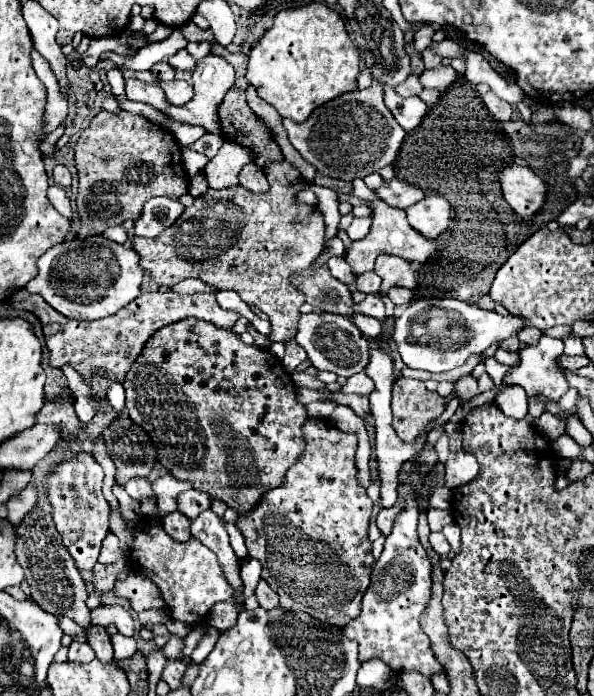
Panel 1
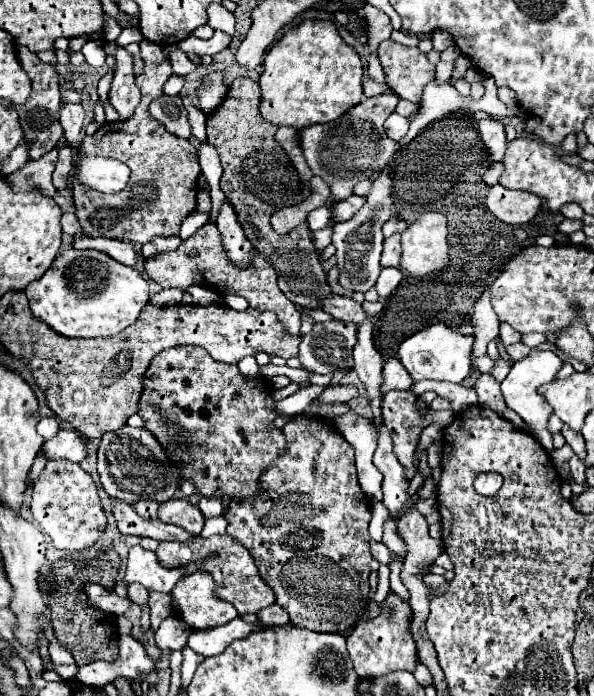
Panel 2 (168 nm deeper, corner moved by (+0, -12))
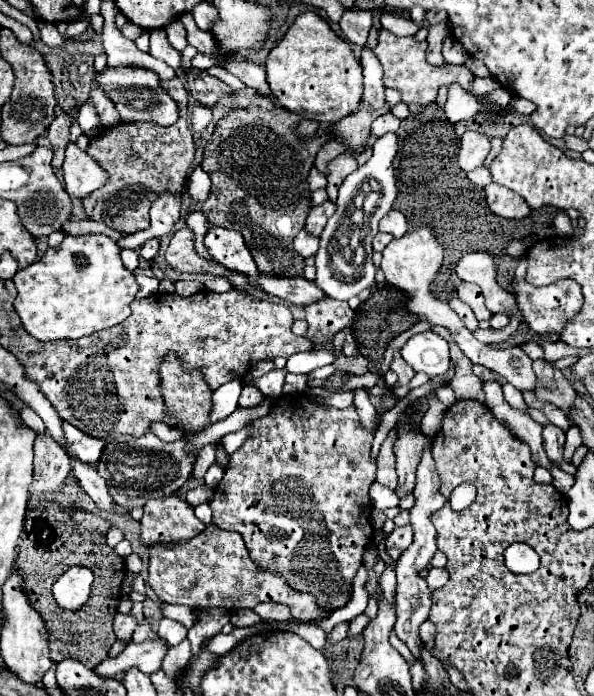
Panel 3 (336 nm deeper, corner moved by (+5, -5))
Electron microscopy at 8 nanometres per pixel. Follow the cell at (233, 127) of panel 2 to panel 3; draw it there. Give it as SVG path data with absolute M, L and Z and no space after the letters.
M255 95L253 103L245 109L231 109L225 117L217 121L215 131L203 149L201 169L211 179L209 197L203 203L191 203L187 209L187 213L201 211L207 217L209 229L217 225L239 231L255 259L259 273L273 277L283 277L283 275L295 277L305 267L305 261L291 249L291 241L303 229L311 209L311 191L307 185L309 169L313 167L315 155L321 149L321 145L329 141L333 135L331 123L323 123L319 131L311 137L299 137L297 125L299 117L295 113L275 107L275 103L263 95Z

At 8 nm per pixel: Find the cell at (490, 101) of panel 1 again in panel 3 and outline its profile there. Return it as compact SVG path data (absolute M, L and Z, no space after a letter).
M465 131L461 135L461 149L459 149L459 165L463 161L485 161L491 149L491 139L479 131Z

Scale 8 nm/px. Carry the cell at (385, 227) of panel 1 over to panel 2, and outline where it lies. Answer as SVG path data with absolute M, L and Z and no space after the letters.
M392 234L390 238L384 240L384 250L382 250L382 260L380 266L392 266L400 268L400 258L402 258L402 244L400 244L400 234Z

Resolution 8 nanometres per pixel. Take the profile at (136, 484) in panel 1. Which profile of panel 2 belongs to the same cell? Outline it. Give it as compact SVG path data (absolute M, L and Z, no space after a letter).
M138 500L132 504L132 508L136 508L136 512L146 518L146 520L156 520L158 518L158 508L160 508L160 502L156 500Z

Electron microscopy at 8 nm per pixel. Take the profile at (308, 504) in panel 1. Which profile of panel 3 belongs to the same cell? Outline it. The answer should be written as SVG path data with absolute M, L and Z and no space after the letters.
M297 393L297 395L281 395L273 401L271 411L261 417L251 421L251 435L245 439L245 443L231 455L229 465L225 467L225 475L219 481L219 485L215 487L213 499L209 501L209 507L213 511L213 525L217 525L219 529L225 531L237 531L241 533L251 559L261 565L261 569L271 571L275 575L281 575L287 579L287 583L297 589L297 591L307 591L311 595L315 595L315 599L319 601L319 605L327 607L329 611L343 607L349 601L351 595L351 579L355 577L357 569L363 563L363 551L369 545L369 537L373 537L373 527L369 523L369 513L371 513L371 499L369 499L369 487L375 483L375 459L371 457L371 445L373 445L373 437L375 433L369 433L369 429L365 429L357 417L357 411L353 407L349 409L335 409L335 407L325 407L321 403L317 403L315 399L307 397L305 393Z

